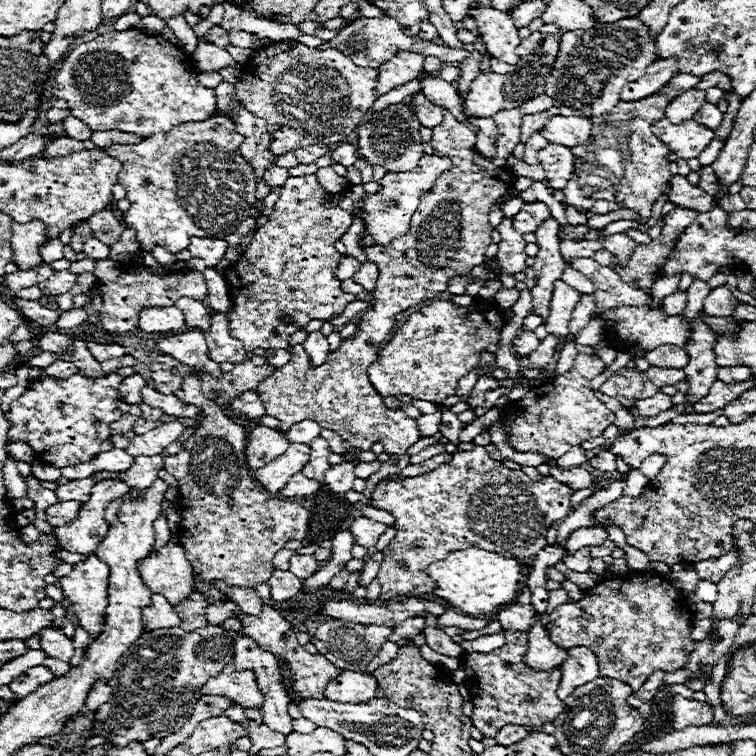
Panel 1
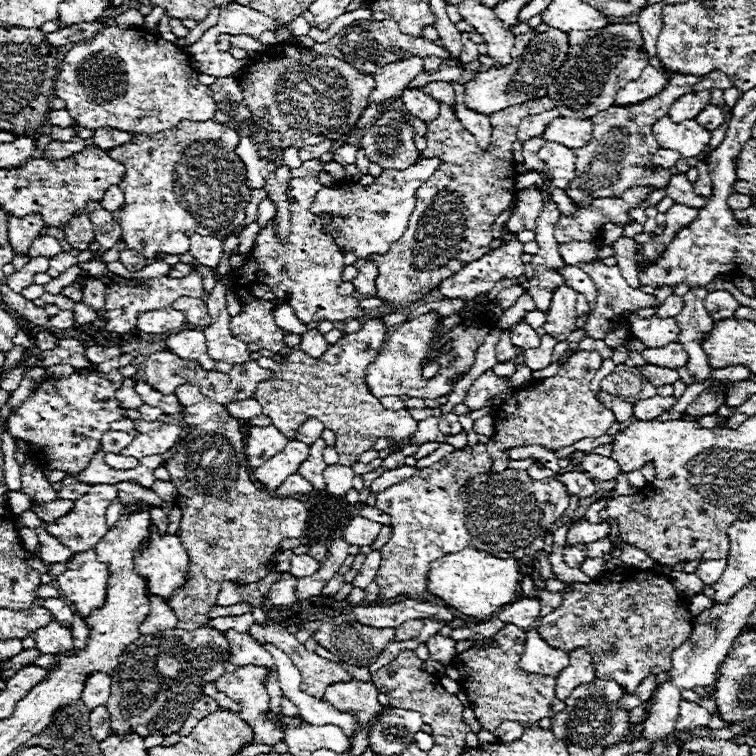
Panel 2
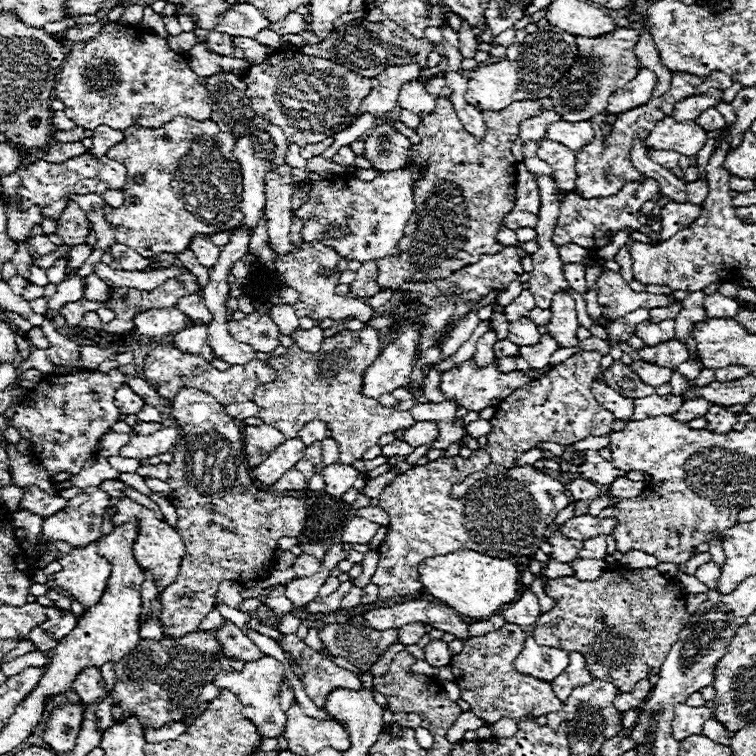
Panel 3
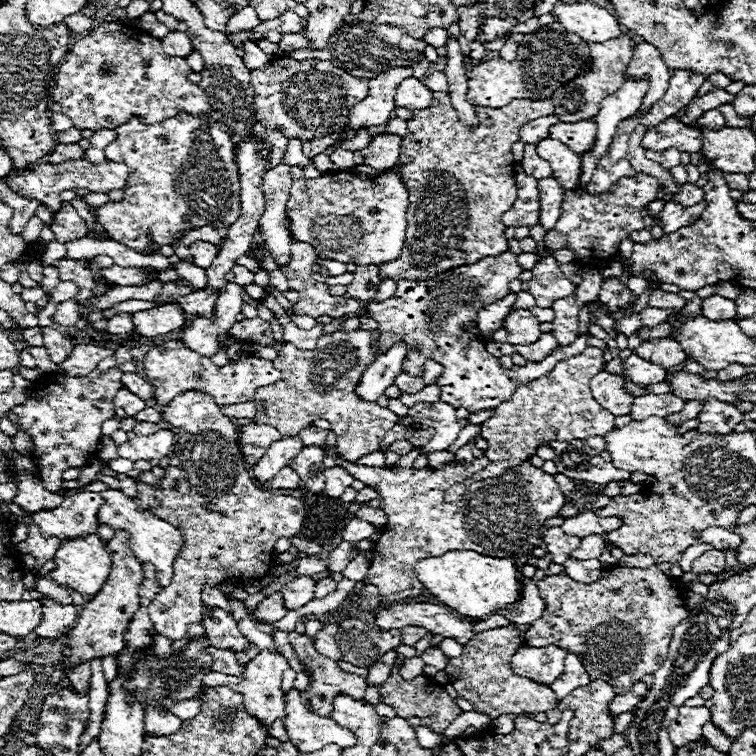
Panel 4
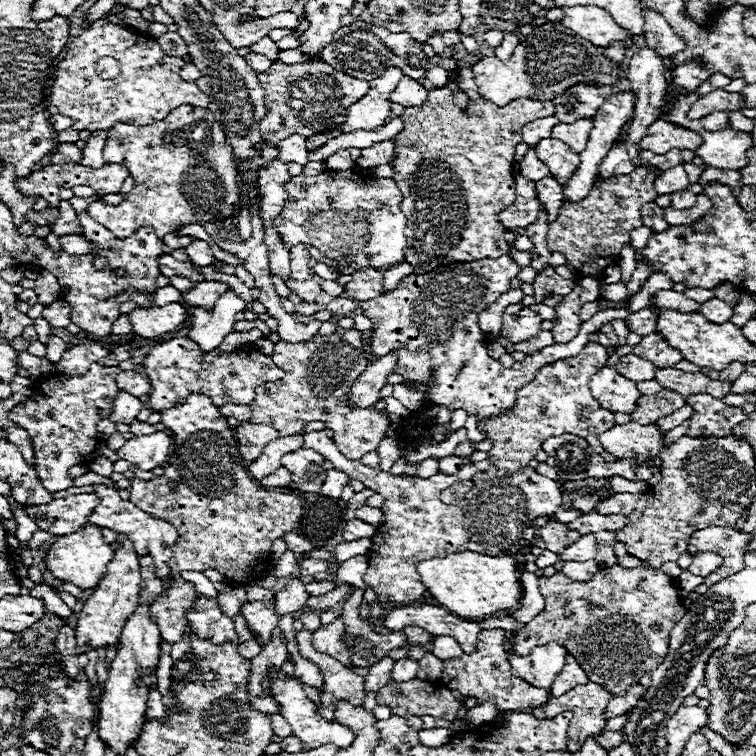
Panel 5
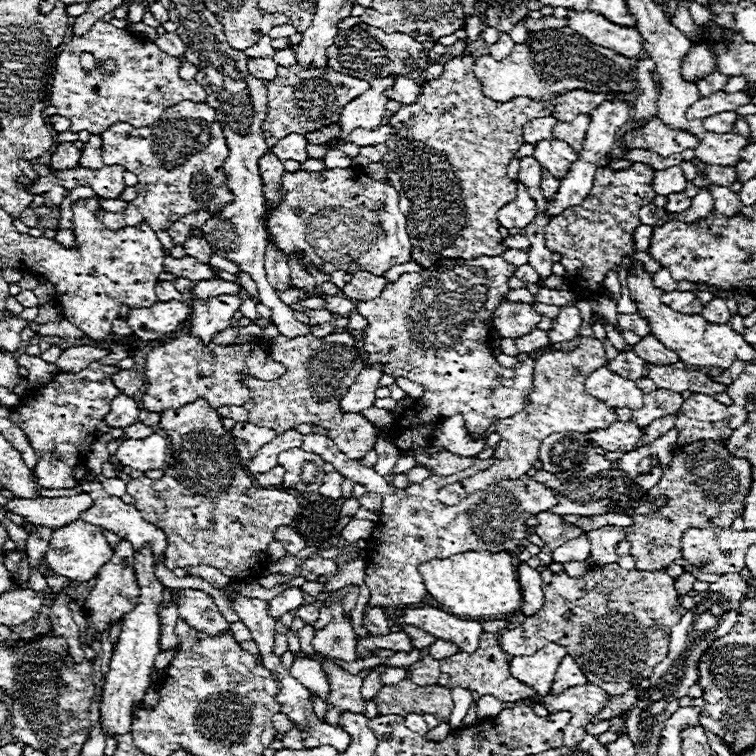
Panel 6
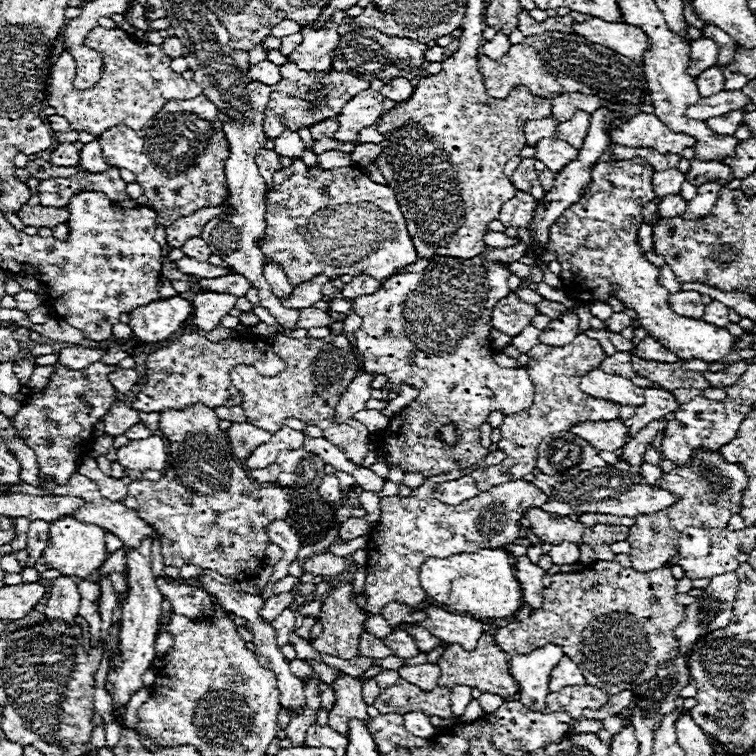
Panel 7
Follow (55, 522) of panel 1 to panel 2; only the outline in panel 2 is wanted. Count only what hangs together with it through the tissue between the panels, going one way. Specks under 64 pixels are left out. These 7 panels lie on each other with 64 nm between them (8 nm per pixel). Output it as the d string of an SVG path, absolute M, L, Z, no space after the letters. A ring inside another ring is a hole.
M54 500L54 502L48 502L48 504L42 504L42 506L32 506L32 512L38 514L38 518L42 518L44 522L54 522L62 516L66 516L70 510L74 508L74 502L72 500Z

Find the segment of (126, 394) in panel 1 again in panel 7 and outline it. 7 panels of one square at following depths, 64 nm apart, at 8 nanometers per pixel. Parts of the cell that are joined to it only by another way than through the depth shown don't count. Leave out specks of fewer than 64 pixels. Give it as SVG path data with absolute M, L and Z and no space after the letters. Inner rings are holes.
M116 400L114 406L110 408L110 412L102 418L104 420L104 432L108 436L120 436L124 434L130 426L138 424L138 412L134 408L130 408L126 402Z

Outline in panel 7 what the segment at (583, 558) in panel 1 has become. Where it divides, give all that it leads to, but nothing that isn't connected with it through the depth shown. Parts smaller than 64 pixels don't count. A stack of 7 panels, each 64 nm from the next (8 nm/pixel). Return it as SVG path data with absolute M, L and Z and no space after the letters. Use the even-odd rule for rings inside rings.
M528 510L526 512L526 518L532 522L532 532L544 542L544 544L562 544L564 540L568 542L580 542L582 534L584 534L584 526L580 522L574 522L570 520L568 516L558 516L558 514L548 514L544 510Z

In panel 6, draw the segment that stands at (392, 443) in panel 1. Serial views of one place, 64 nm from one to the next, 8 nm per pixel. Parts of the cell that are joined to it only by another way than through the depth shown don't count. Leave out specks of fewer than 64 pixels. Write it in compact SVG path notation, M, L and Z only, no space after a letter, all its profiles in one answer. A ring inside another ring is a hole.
M470 56L452 58L438 80L430 80L422 86L422 96L416 104L404 104L388 120L388 124L394 126L394 132L388 136L390 154L386 154L386 162L382 164L388 170L388 180L394 188L398 188L400 210L408 220L408 236L412 242L410 256L422 268L430 268L444 258L474 260L506 252L498 232L500 224L496 220L496 212L516 198L516 182L508 178L508 164L516 150L524 144L522 126L530 122L530 118L554 114L554 104L550 100L512 98L502 104L486 98L472 66L474 60ZM334 332L324 338L306 336L306 338L282 338L272 340L274 360L282 362L288 370L278 380L256 380L250 378L252 402L246 408L250 410L250 422L256 426L270 426L278 434L292 430L300 424L316 424L328 430L328 436L334 440L338 450L348 458L360 460L368 450L374 450L378 440L378 430L362 414L350 414L340 410L340 400L348 392L350 384L364 370L364 358L356 348L356 340L350 332Z

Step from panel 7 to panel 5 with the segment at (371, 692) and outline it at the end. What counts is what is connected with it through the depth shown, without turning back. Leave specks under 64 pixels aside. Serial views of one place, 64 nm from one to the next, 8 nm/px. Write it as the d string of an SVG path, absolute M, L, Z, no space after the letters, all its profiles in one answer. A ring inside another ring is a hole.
M384 656L380 662L370 666L370 674L366 676L366 692L376 692L378 688L386 686L386 682L390 682L392 666L394 660L390 656Z

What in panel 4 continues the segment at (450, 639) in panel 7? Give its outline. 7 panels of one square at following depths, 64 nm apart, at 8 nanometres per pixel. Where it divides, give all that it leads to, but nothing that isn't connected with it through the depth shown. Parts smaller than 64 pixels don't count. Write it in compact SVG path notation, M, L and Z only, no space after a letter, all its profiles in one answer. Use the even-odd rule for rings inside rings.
M430 602L394 603L390 608L382 608L380 612L376 612L374 624L380 630L392 630L392 628L402 630L404 626L422 626L432 634L444 634L448 638L454 638L460 644L466 644L470 638L474 638L470 622L466 622L462 616L458 616L452 608L436 606L436 604L430 604Z

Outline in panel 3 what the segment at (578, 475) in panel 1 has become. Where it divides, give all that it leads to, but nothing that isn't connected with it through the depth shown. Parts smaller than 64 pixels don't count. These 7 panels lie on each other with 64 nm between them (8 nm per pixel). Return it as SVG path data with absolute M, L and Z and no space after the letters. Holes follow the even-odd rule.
M580 476L566 482L566 490L570 492L570 496L574 500L594 500L596 496L602 494L601 489L594 482L588 482L588 480L580 478Z

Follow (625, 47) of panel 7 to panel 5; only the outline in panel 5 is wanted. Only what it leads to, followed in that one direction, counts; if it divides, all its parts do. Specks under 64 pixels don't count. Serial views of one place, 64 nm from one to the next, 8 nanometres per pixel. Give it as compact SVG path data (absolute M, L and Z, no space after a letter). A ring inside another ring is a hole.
M572 6L562 10L564 10L562 24L576 32L578 36L592 42L594 46L606 46L612 40L620 40L626 46L630 46L632 42L630 32L620 28L614 22L614 18L598 6Z

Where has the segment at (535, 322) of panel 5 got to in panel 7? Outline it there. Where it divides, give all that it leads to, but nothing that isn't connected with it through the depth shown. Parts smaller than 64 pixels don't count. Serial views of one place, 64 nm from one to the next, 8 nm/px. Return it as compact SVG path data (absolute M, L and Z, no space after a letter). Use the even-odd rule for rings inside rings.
M512 292L506 298L502 298L498 306L494 306L492 326L506 336L518 336L532 322L534 316L538 316L536 306L518 300Z

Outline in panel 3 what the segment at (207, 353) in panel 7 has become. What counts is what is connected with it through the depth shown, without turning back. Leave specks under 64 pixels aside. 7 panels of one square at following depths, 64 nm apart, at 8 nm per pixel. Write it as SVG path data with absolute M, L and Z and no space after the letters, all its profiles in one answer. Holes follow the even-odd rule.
M164 344L154 348L146 360L144 360L144 376L146 380L156 388L156 392L164 398L174 398L174 394L182 388L182 386L192 386L198 388L210 396L214 396L218 400L218 404L226 406L230 402L248 402L254 396L254 390L258 388L258 384L266 384L266 382L274 382L276 372L266 366L264 360L250 360L246 366L230 366L226 372L220 372L216 368L212 368L210 364L206 364L202 358L194 356L194 354L182 354L180 350L174 350L174 346Z

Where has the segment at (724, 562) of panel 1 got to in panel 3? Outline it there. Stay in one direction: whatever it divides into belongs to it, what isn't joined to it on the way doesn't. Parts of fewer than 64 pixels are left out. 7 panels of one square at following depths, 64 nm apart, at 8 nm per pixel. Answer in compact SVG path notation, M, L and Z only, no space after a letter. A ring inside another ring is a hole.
M706 562L706 564L702 564L700 568L698 568L698 572L694 574L700 582L704 582L708 588L714 588L714 584L718 582L718 578L720 578L720 572L722 572L722 568L716 564L716 562Z

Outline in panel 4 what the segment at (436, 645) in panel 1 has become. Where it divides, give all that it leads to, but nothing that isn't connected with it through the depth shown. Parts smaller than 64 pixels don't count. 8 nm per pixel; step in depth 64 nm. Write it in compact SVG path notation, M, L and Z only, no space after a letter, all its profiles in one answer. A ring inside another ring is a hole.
M430 646L420 658L426 662L424 676L434 676L438 670L444 670L448 664L448 658L444 656L444 652L438 646Z

